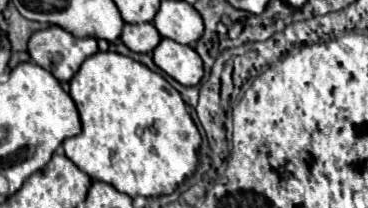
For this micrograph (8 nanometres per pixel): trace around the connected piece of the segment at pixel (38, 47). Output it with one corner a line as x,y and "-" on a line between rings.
49,25
31,35
27,51
37,65
67,83
77,73
79,65
97,51
97,39
75,37
59,25

